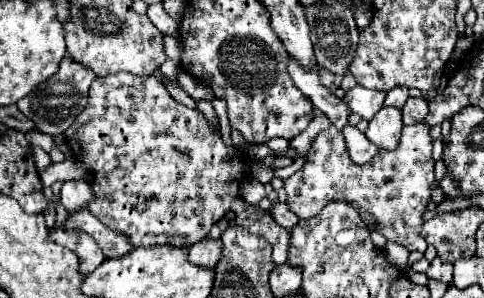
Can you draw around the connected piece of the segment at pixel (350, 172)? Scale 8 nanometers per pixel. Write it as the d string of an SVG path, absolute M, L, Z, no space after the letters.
M424 123L408 125L402 129L398 149L380 149L378 157L370 163L356 165L346 155L344 139L340 129L322 129L308 153L306 163L292 177L284 179L284 191L288 195L288 209L300 219L310 219L318 215L330 201L346 201L366 209L376 219L376 231L404 245L408 251L426 251L426 241L420 235L422 213L430 203L430 191L434 185L434 161L432 161L432 137L430 127Z

